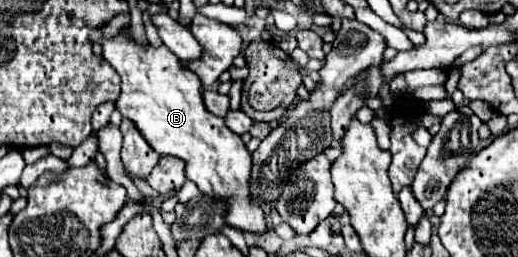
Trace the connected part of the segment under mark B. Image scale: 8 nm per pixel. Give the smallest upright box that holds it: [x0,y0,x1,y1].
[90,28,268,234]

